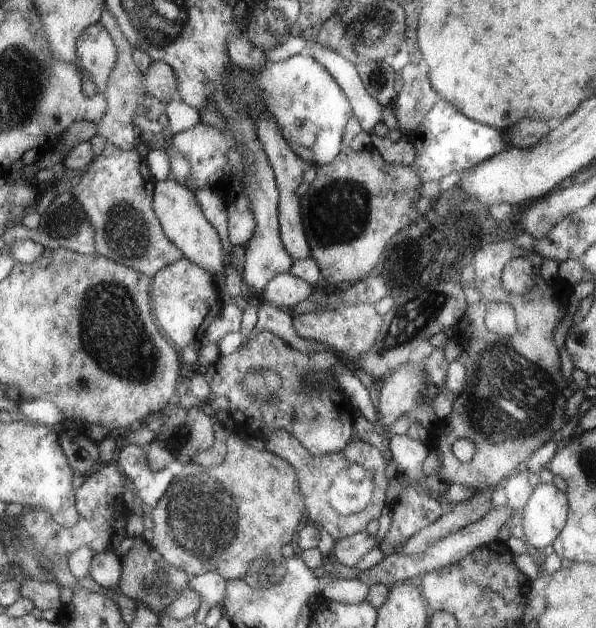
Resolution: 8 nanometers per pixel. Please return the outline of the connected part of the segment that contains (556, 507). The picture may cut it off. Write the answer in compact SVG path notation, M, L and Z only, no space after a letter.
M553 483L537 484L522 507L523 541L535 549L551 545L567 519L565 494Z

